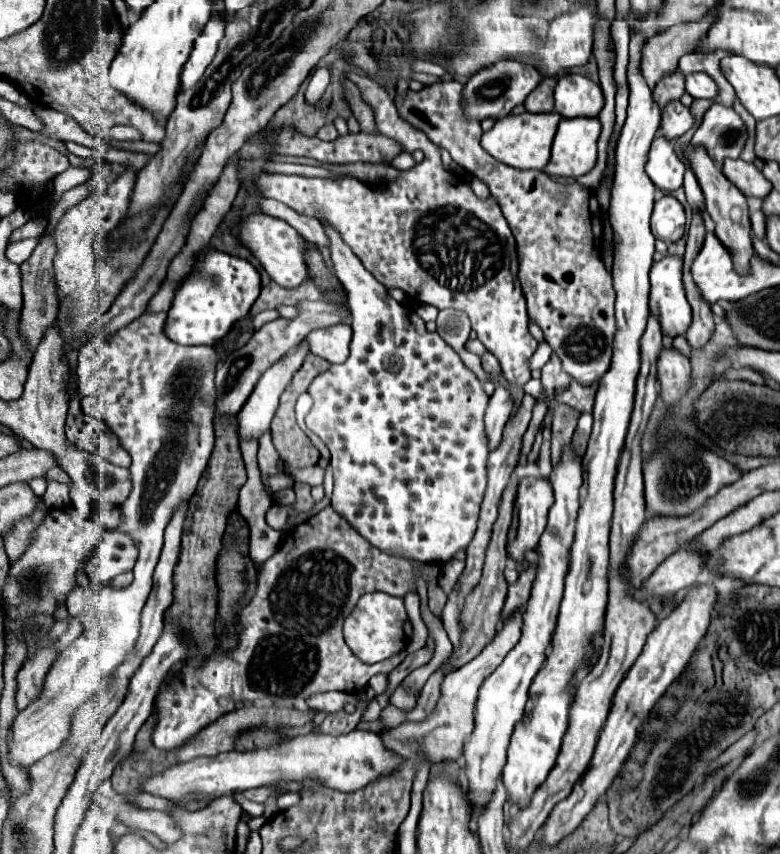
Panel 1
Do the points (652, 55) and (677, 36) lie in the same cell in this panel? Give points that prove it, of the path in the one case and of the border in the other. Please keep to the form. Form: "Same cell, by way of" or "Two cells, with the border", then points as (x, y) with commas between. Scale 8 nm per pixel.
Same cell, by way of (671, 55)

